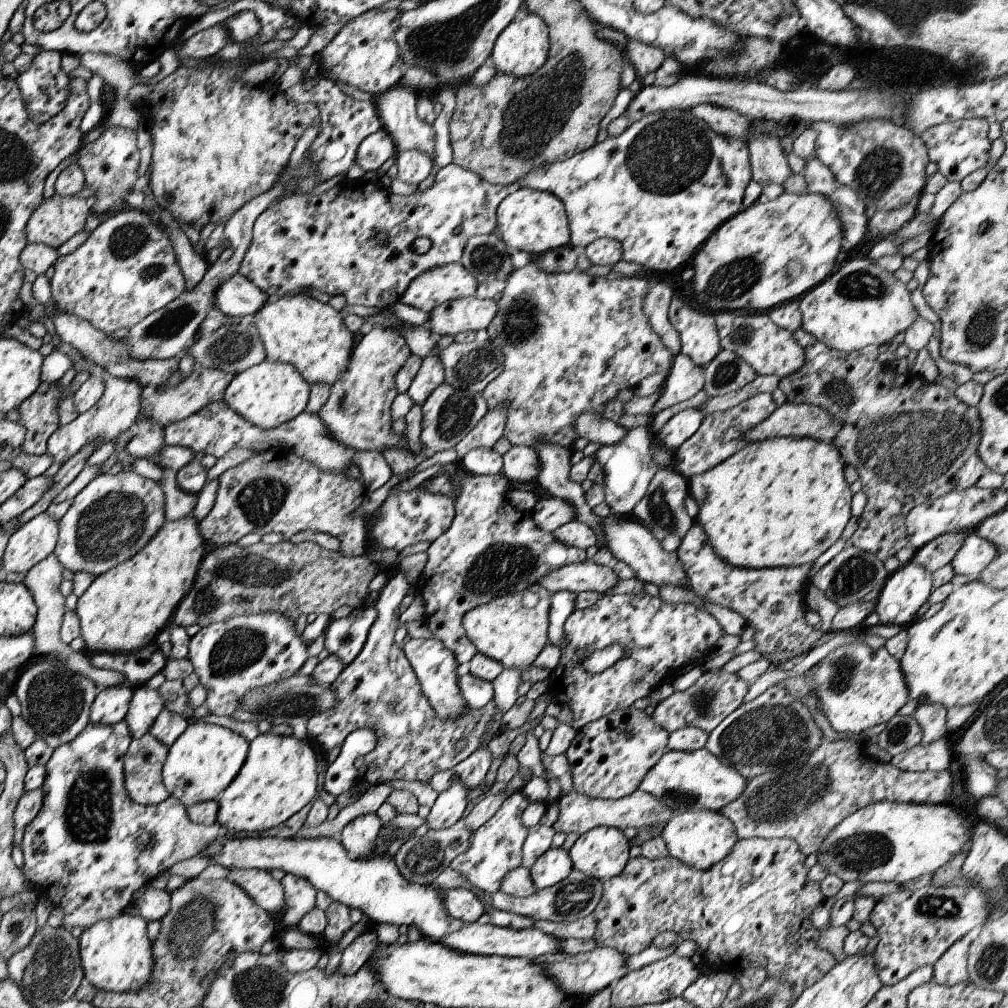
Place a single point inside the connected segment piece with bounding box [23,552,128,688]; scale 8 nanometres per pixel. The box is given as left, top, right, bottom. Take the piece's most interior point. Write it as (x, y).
(43, 579)

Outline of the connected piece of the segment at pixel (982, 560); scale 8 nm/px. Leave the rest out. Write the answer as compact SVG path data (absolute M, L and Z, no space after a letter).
M969 532L950 564L954 574L966 574L975 579L998 554L998 548L994 544L990 544L974 532Z

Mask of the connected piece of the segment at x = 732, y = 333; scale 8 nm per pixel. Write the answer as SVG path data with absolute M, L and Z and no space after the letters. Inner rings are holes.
M724 310L714 314L720 348L734 352L756 371L757 375L777 376L786 378L798 372L806 358L800 343L794 338L793 332L780 328L769 317L769 313L752 312L747 310Z

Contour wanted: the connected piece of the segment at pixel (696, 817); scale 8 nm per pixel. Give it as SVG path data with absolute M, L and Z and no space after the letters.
M709 810L677 811L662 830L669 855L696 870L708 870L724 860L739 841L732 821L721 812Z

